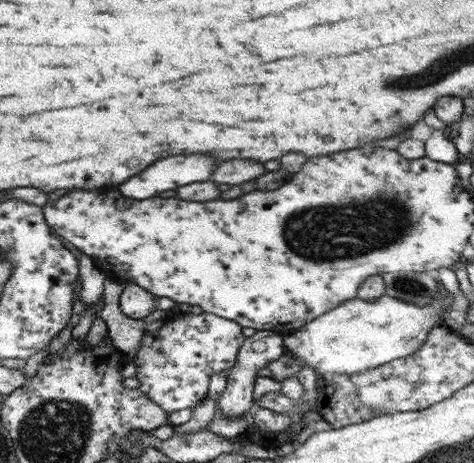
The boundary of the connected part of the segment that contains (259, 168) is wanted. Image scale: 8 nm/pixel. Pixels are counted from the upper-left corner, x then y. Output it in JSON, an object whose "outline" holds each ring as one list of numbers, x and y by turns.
{"outline":[[233,159,233,161,221,163,213,171,213,177,210,177,210,180,215,183,238,185,256,179,263,174,263,171,266,170,261,163,247,161,247,159]]}

